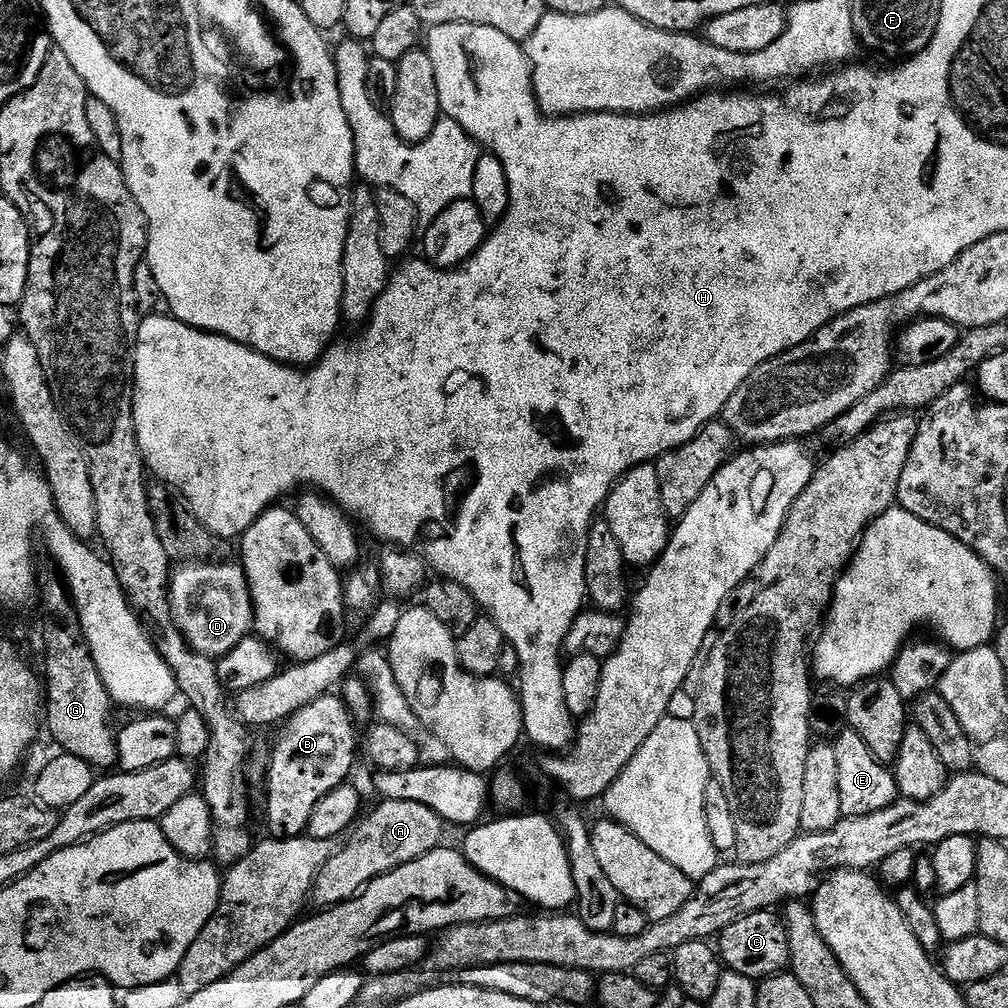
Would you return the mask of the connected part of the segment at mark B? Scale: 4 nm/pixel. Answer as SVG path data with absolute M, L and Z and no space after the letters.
M336 694L302 706L302 710L284 721L268 760L268 801L264 804L264 816L268 819L269 837L289 840L305 835L322 798L351 777L348 775L356 764L356 756L358 760L356 725L347 705Z

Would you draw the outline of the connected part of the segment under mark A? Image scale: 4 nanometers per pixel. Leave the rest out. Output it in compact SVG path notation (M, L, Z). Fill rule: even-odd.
M381 799L378 804L380 805L376 810L368 818L366 816L347 837L348 845L345 848L337 847L320 872L310 897L311 903L317 904L317 909L323 910L332 908L335 904L345 904L346 901L360 895L373 880L394 871L395 868L406 866L406 862L422 858L422 854L445 843L445 820L430 806L424 806L419 802L385 799Z

